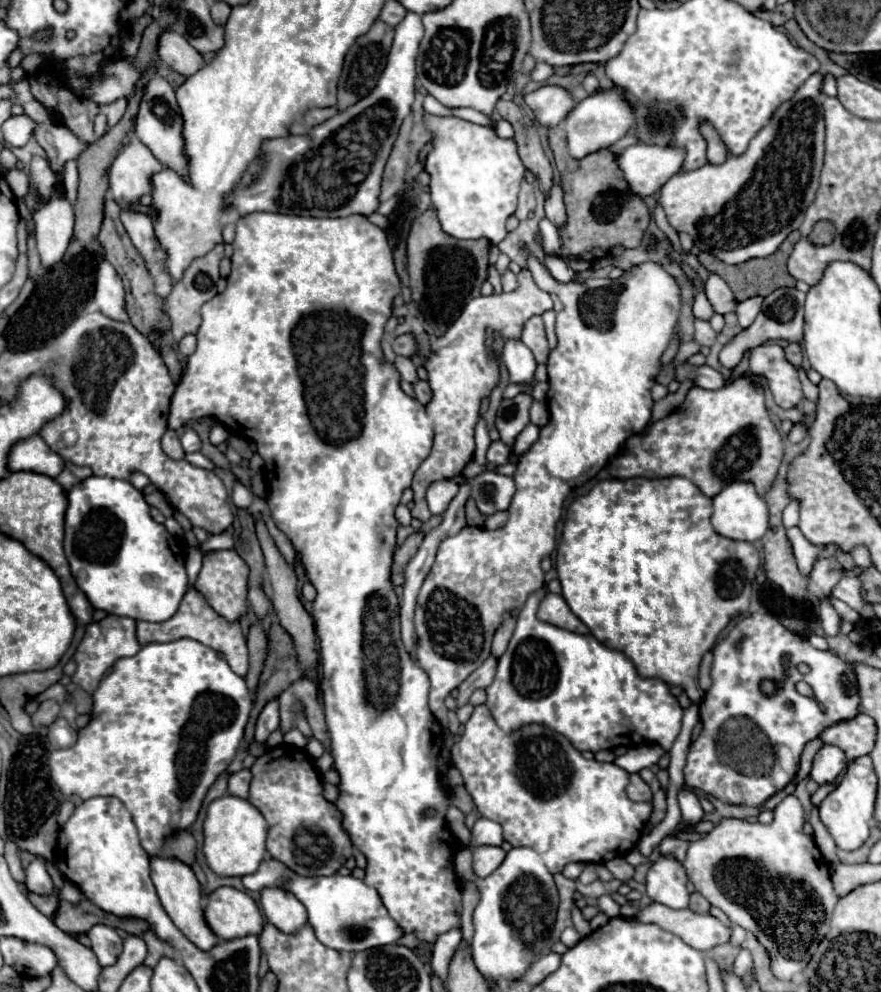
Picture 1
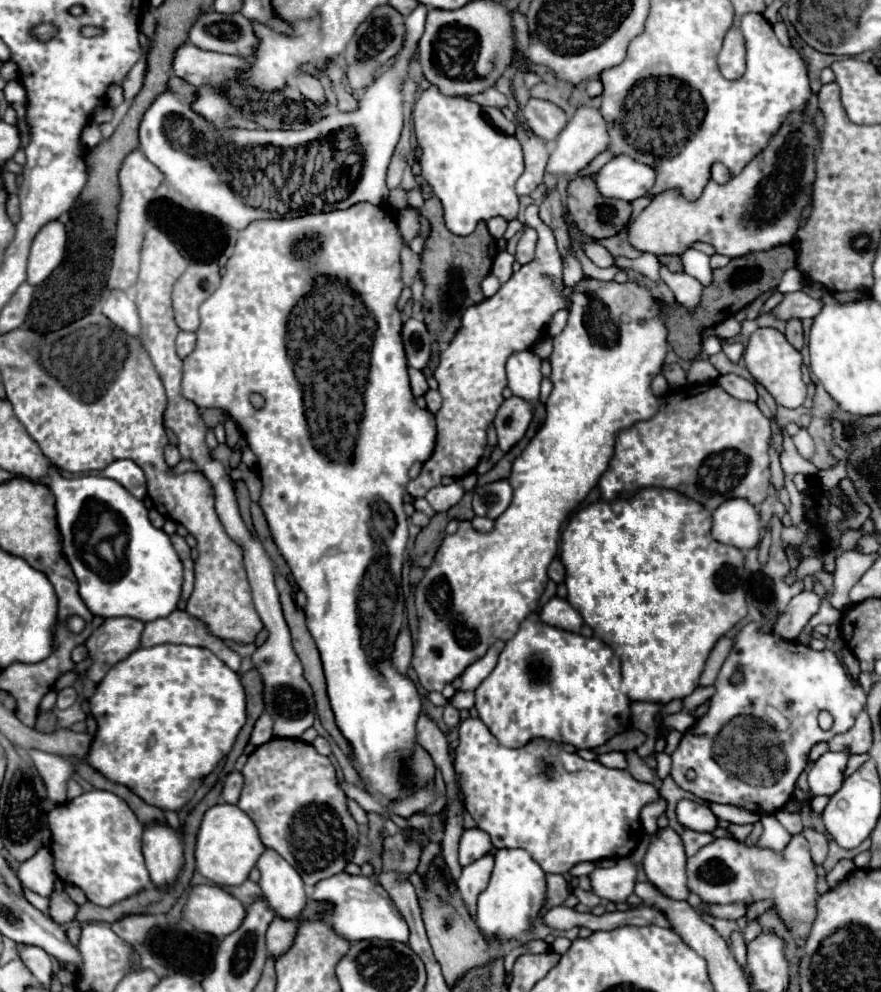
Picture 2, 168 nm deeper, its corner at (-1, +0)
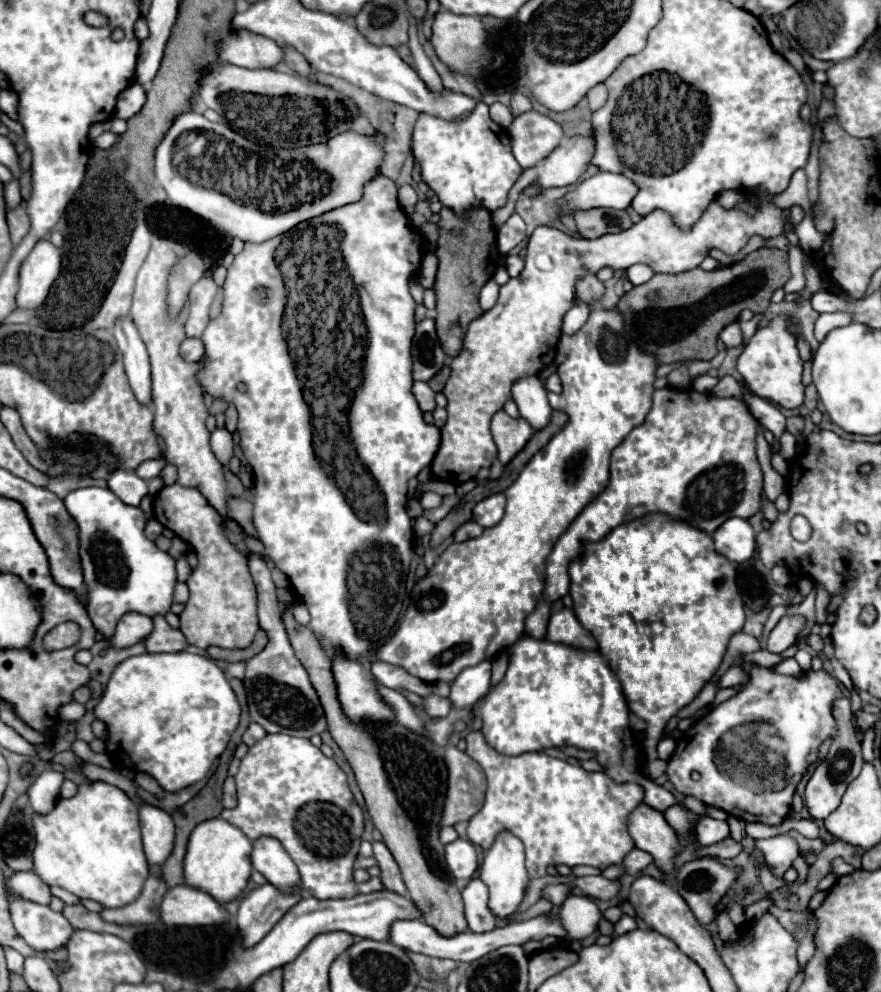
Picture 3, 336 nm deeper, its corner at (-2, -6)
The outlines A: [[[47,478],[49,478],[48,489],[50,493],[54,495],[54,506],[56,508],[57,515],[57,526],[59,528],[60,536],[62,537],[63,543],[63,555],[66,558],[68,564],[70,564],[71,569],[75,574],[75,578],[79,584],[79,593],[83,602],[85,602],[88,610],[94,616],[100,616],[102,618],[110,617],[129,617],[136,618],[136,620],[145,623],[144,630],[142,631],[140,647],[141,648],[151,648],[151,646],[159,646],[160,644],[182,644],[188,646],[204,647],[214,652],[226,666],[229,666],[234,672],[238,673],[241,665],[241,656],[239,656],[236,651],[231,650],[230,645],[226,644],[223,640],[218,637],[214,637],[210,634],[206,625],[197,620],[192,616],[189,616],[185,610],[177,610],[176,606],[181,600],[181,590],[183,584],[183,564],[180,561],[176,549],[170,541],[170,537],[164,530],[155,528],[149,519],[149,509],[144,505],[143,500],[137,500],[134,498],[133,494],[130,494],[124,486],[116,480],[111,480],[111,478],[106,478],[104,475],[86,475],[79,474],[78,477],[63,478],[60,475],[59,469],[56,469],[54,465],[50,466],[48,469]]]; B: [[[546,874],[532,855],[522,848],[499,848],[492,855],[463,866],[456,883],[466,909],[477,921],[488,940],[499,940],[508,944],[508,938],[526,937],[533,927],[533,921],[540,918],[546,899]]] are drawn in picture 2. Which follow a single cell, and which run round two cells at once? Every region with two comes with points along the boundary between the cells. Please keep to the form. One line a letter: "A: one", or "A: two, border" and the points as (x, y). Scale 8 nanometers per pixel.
A: two, border (176, 610), (174, 609), (163, 617), (158, 617), (145, 623)
B: two, border (493, 856), (494, 862), (491, 874), (485, 888), (477, 897), (474, 917)

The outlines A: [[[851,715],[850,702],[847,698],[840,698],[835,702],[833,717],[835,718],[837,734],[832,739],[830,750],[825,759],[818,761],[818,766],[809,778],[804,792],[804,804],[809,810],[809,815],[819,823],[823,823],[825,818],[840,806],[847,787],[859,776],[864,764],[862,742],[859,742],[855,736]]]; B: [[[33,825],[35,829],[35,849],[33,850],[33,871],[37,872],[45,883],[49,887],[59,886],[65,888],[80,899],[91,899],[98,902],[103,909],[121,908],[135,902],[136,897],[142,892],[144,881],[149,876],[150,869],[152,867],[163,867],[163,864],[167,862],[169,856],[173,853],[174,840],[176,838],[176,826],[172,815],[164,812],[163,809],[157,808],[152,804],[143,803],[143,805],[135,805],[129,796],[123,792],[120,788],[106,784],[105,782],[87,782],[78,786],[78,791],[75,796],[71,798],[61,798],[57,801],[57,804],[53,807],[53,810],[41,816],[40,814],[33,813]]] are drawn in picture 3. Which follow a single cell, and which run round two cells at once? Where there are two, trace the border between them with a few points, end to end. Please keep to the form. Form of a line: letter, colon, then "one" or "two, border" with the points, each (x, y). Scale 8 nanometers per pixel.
A: one
B: two, border (139, 806), (138, 817), (141, 844), (145, 859), (150, 868)

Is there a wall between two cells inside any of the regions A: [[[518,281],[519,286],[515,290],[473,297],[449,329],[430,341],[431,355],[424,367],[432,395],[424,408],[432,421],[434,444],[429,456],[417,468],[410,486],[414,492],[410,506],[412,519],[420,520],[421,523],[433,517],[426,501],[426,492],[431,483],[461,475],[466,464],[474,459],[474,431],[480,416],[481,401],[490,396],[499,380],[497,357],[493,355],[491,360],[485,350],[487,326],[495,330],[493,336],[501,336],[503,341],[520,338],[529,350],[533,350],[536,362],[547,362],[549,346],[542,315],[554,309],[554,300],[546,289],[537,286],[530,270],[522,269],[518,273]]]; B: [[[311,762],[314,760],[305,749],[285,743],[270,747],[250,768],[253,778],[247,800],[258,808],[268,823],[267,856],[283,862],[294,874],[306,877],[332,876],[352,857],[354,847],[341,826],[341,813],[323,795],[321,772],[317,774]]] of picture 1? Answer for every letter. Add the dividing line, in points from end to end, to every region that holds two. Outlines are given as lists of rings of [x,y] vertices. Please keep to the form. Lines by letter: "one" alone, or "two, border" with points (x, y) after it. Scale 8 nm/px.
A: two, border (541, 315), (534, 314), (522, 326), (520, 337)
B: one

